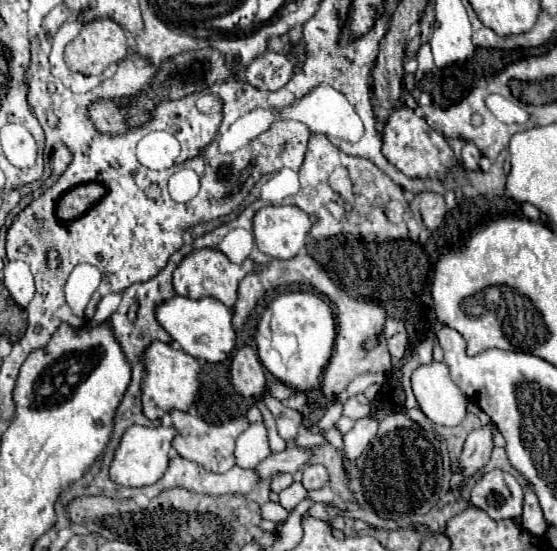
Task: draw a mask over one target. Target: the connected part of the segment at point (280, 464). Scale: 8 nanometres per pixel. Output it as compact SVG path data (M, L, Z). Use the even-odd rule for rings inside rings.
M285 448L283 452L271 452L261 464L257 464L255 474L259 476L259 480L269 480L281 472L295 474L307 460L309 460L307 452L299 448Z

